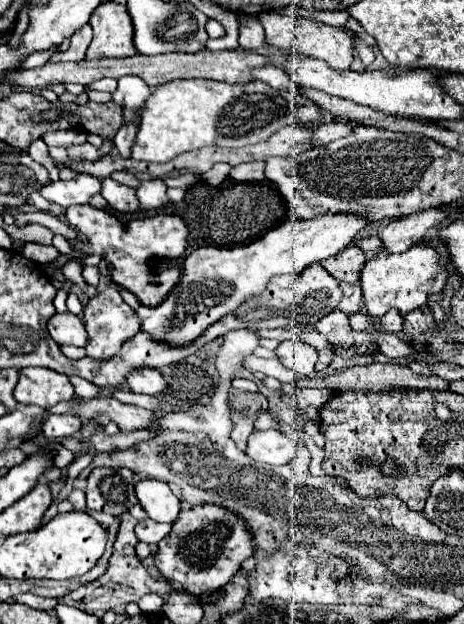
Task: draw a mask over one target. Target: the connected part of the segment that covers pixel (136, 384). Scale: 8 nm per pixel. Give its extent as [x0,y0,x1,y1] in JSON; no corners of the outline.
[127,368,165,394]

